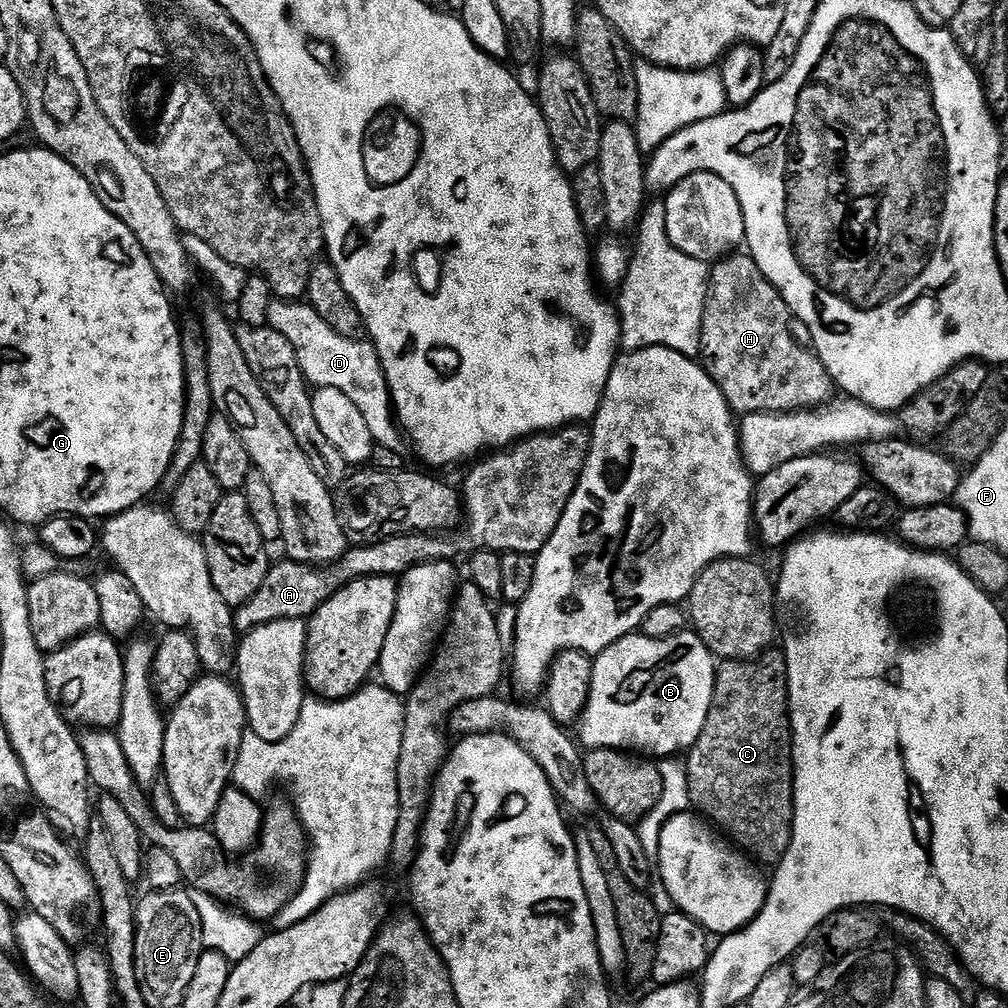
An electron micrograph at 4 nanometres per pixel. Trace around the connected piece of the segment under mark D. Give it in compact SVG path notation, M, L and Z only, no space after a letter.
M274 300L270 306L267 325L291 342L298 358L299 369L311 387L339 389L346 398L350 398L354 406L358 406L377 447L382 446L396 452L404 446L388 383L385 382L384 367L381 366L376 347L371 341L342 338L306 302Z

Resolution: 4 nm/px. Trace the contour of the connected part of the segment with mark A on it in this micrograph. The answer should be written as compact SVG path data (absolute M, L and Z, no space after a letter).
M409 534L406 536L386 538L377 544L358 544L349 547L348 551L335 564L329 564L327 566L309 566L300 564L296 560L281 559L281 564L273 563L269 567L266 578L262 578L262 586L258 586L258 594L254 594L254 598L250 598L246 603L239 605L235 609L234 625L237 633L247 634L258 626L269 624L270 622L278 622L279 620L307 621L309 616L316 613L318 606L322 606L337 590L358 578L366 578L367 576L390 576L399 578L414 566L429 564L432 560L455 561L457 559L455 556L460 552L460 544L456 540L451 540L450 537L451 535L448 534Z

